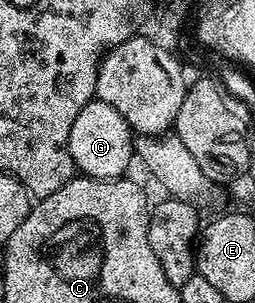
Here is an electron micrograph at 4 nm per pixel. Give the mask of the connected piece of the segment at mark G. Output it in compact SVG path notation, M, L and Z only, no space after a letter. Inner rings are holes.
M94 98L83 109L79 109L79 117L75 117L75 125L71 125L69 152L73 158L74 168L87 179L119 179L126 174L129 162L135 159L135 132L129 122L111 105Z

